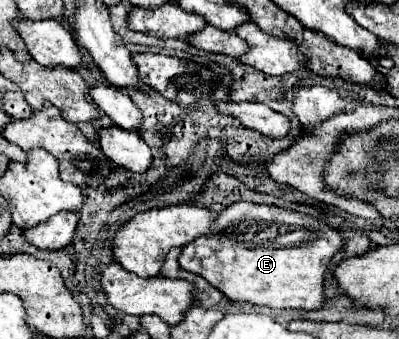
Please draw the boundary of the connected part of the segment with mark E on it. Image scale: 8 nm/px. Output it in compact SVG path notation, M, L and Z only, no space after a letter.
M235 202L227 206L211 224L211 234L199 236L187 244L179 256L179 266L187 272L199 274L229 300L249 302L255 306L269 308L303 308L317 310L323 306L323 274L335 252L343 248L343 238L339 232L331 230L327 224L319 222L313 216L305 216L293 210Z

